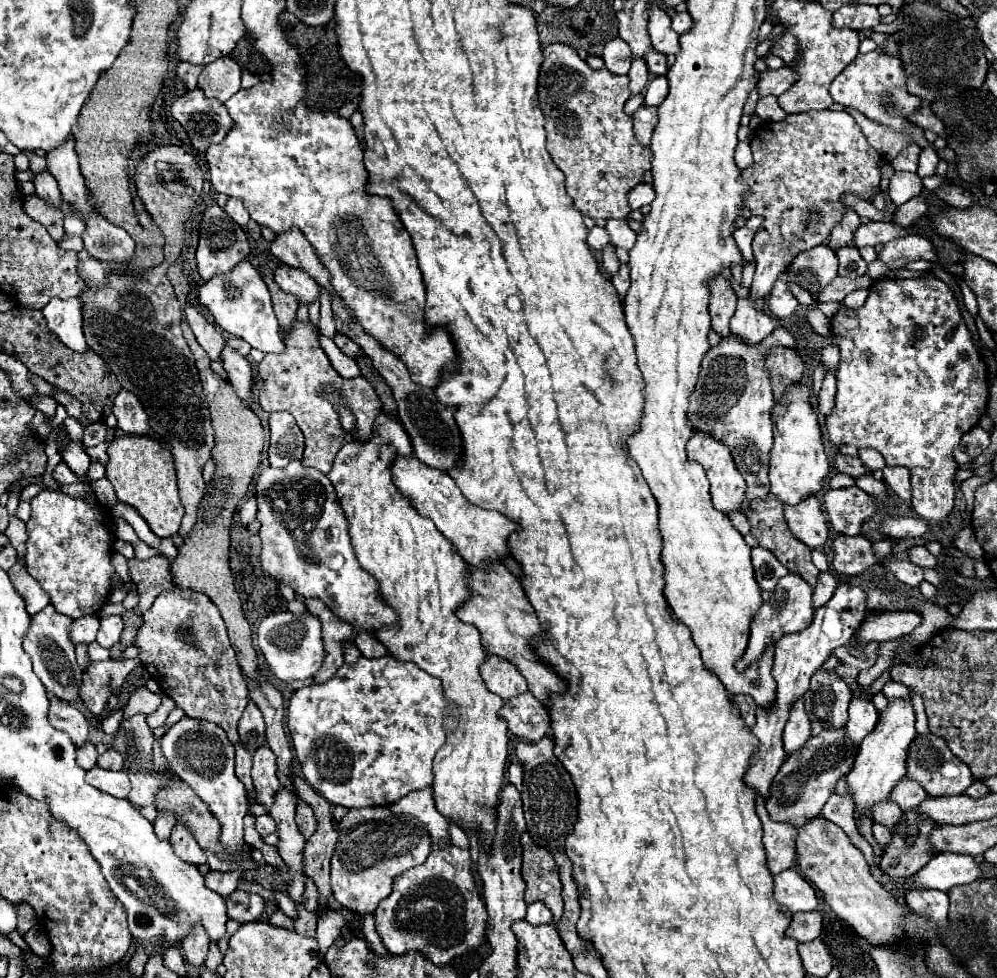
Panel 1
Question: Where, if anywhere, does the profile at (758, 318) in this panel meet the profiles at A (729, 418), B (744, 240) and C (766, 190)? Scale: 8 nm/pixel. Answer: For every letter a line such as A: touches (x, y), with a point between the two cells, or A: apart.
A: touches (761, 341)
B: apart
C: touches (755, 304)

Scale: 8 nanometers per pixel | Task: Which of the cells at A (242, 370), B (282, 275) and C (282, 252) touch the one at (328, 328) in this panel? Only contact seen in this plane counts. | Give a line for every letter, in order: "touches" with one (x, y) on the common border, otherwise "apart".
A: apart
B: touches (318, 291)
C: touches (325, 288)

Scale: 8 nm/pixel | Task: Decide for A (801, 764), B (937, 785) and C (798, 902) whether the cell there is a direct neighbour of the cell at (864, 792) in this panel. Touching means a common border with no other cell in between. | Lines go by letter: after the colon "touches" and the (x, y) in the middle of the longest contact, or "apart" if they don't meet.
A: touches (853, 761)
B: touches (907, 754)
C: apart

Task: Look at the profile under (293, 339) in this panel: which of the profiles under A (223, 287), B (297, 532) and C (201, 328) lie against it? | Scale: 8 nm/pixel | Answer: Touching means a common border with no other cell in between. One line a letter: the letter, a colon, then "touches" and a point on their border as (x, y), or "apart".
A: touches (284, 346)
B: touches (312, 467)
C: apart

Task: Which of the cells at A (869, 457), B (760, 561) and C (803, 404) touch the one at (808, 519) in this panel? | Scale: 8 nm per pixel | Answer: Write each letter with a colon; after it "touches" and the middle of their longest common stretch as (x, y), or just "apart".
A: apart
B: apart
C: touches (801, 500)

